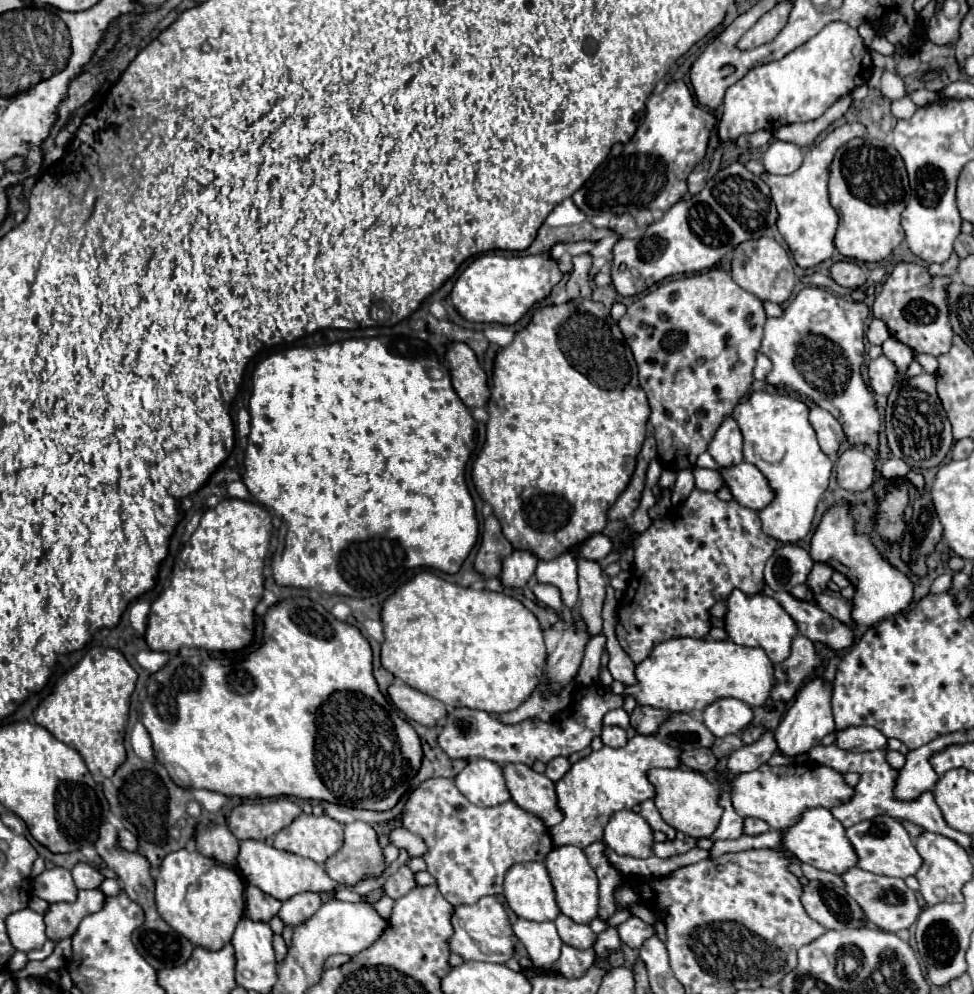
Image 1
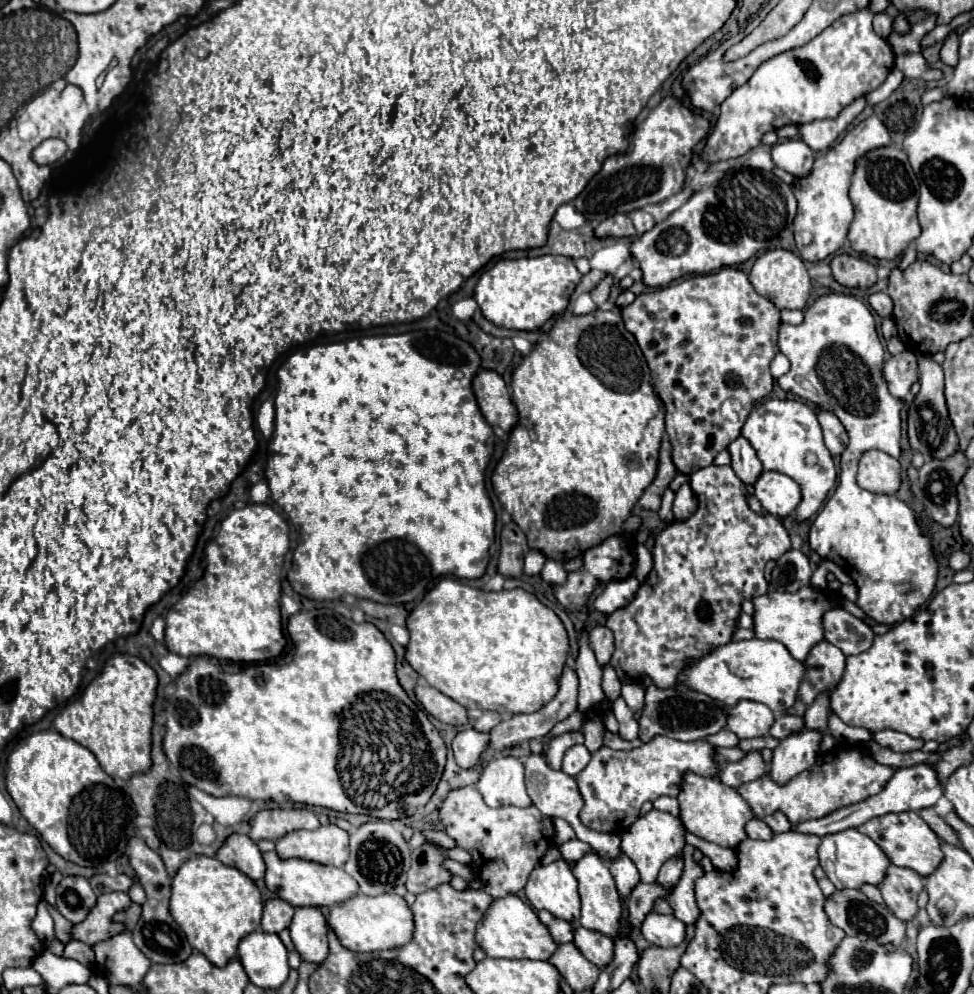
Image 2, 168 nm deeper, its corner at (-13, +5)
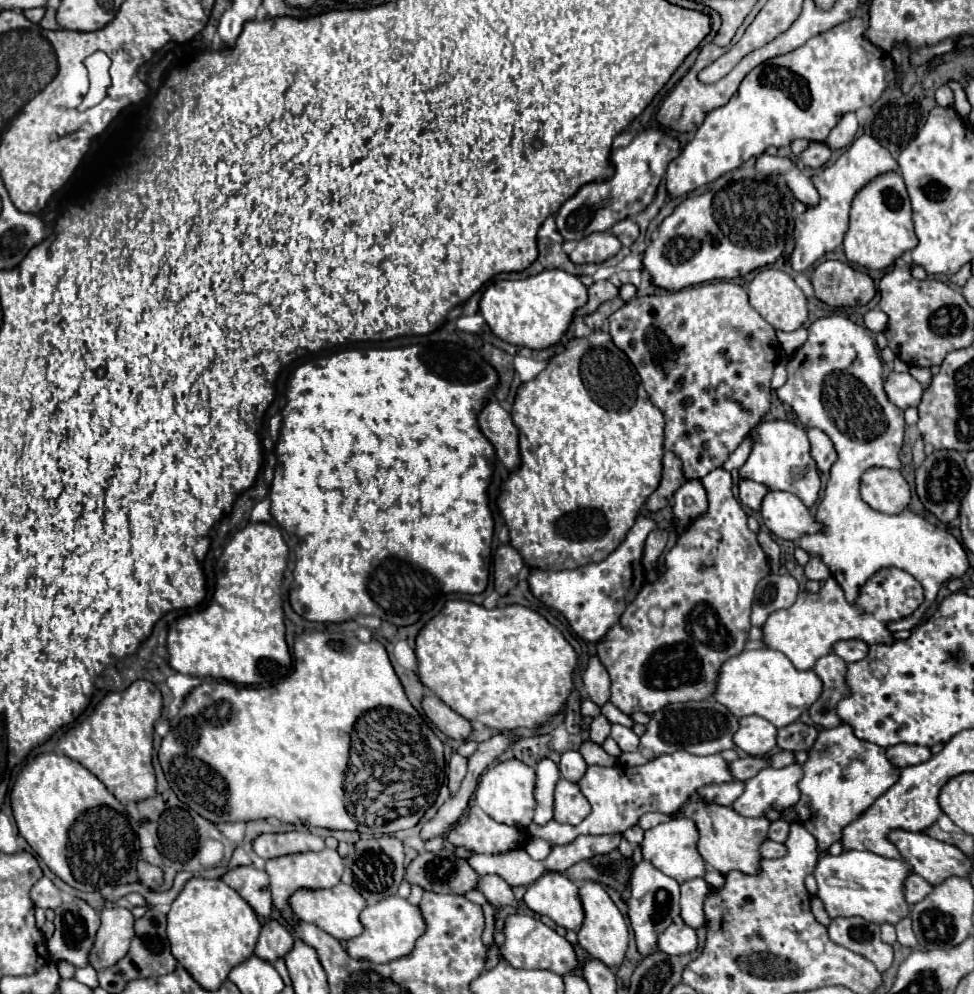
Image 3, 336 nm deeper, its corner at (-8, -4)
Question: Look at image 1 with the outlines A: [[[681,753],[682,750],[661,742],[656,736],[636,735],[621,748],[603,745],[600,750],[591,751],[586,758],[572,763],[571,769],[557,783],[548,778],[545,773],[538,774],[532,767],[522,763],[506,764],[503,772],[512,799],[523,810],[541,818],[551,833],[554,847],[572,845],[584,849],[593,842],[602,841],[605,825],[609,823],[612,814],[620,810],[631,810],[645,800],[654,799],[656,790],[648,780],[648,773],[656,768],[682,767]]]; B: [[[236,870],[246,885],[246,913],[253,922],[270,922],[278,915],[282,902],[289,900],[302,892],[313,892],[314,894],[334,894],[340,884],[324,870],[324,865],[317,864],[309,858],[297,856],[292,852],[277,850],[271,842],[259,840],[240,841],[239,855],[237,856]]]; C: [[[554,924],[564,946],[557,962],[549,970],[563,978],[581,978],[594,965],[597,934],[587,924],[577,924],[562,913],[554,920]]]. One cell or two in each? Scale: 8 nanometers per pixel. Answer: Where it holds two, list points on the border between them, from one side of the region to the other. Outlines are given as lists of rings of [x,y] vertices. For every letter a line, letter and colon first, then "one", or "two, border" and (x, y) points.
A: two, border (556, 783), (557, 806), (563, 816), (550, 829)
B: two, border (247, 884), (255, 885), (281, 902)
C: two, border (564, 944), (567, 943), (579, 949), (593, 949)

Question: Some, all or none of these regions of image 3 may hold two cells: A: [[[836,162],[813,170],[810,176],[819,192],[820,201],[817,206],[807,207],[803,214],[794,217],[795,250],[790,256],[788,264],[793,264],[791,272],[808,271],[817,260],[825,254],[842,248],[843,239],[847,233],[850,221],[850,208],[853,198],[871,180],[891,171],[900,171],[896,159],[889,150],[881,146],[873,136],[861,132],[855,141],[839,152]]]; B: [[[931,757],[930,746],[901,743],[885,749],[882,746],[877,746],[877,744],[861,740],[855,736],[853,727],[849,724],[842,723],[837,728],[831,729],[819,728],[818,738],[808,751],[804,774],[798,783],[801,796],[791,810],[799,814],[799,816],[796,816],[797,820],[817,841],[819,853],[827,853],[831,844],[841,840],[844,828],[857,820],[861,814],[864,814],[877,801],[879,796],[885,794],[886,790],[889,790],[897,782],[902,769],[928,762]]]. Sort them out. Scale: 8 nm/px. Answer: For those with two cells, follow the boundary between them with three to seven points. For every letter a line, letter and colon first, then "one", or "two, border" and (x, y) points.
A: one
B: two, border (886, 749), (886, 757), (901, 769)

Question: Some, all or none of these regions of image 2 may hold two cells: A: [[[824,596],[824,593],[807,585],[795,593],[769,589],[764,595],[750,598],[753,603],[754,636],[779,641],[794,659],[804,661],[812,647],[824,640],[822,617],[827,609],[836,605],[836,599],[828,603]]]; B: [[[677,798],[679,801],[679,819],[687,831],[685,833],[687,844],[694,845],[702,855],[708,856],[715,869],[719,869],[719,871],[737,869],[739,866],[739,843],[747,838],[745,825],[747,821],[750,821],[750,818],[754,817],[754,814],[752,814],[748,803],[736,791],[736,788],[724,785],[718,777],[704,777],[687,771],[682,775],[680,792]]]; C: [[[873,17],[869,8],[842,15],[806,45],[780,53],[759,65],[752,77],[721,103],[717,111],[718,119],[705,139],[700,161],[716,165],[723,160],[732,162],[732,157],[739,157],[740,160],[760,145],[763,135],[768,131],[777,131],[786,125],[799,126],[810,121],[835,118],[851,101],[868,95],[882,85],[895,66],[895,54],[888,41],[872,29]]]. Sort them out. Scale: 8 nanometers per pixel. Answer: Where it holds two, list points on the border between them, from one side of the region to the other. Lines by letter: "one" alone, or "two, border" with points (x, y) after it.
A: one
B: two, border (687, 832), (689, 831), (704, 840), (737, 849)
C: one

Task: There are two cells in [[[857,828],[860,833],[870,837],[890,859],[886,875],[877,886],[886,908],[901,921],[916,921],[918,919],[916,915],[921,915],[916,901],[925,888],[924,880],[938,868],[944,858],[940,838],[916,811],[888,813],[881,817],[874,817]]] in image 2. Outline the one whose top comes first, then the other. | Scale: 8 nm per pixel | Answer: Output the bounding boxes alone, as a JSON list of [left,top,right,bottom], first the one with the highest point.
[[857,811,944,880],[877,864,925,922]]

